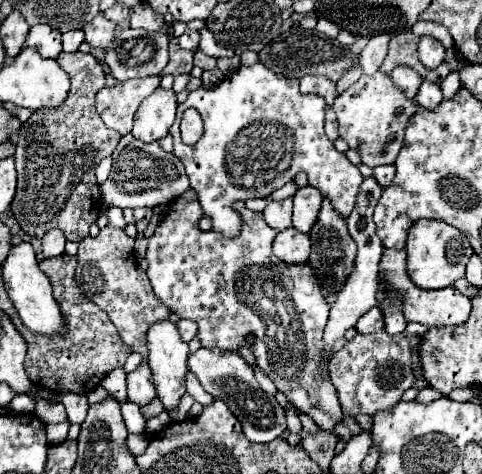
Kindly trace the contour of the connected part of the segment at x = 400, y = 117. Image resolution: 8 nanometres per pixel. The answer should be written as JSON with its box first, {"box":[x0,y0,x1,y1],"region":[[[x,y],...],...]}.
{"box":[333,72,417,168],"region":[[[377,72],[373,76],[361,76],[353,86],[337,96],[333,110],[339,122],[339,136],[349,144],[349,148],[361,154],[361,162],[375,168],[383,164],[393,164],[403,142],[405,122],[415,114],[417,102],[401,94],[393,80]]]}

